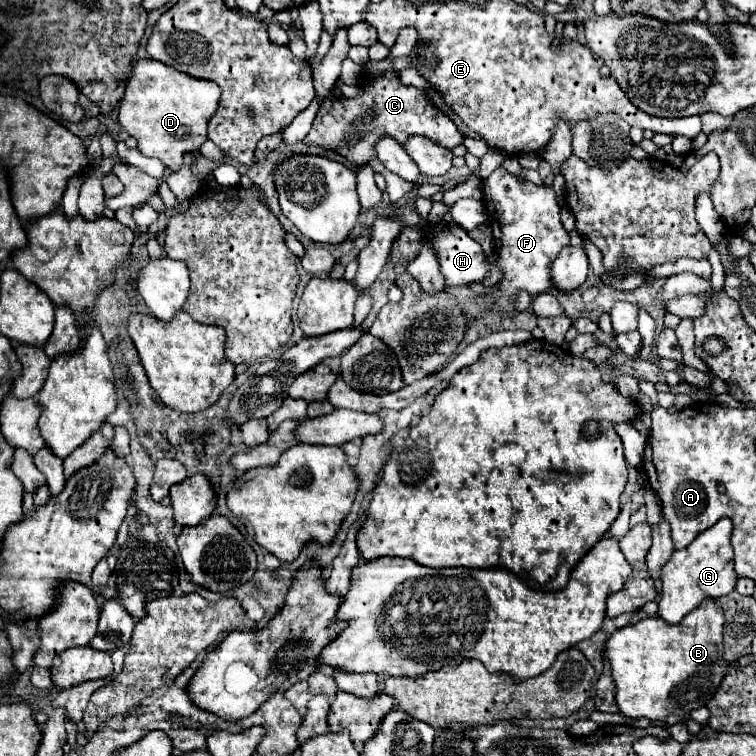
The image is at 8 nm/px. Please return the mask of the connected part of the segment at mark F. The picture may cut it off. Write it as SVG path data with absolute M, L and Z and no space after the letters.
M500 167L482 183L482 191L488 225L492 225L498 267L504 271L504 279L496 285L496 293L488 297L496 303L496 309L506 315L516 311L514 297L520 289L526 289L532 297L554 289L550 267L556 255L560 255L560 251L568 245L568 233L562 227L560 205L550 185L538 187L530 181L520 181Z

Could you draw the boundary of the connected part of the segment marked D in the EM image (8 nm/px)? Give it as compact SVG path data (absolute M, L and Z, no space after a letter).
M142 59L136 61L132 67L132 77L126 81L126 93L120 101L120 115L118 123L124 131L138 139L138 149L144 157L160 159L170 171L178 171L182 167L184 153L198 153L200 145L208 139L208 123L216 113L220 103L220 87L212 81L200 81L182 71L176 71L160 61Z

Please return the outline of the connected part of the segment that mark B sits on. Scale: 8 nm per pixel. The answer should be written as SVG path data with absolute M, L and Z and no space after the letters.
M704 599L678 625L652 617L614 631L604 641L604 651L610 661L614 699L620 713L632 719L646 717L674 725L688 717L690 711L704 707L730 667L724 661L722 623L722 609L716 601Z

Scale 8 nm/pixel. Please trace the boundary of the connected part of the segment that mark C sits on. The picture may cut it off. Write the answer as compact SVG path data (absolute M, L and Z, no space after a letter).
M364 67L360 73L358 87L360 87L360 93L352 99L326 97L322 101L318 115L312 123L312 129L304 137L306 145L332 149L358 167L364 167L370 159L376 157L374 147L380 135L392 135L392 139L396 139L400 145L404 145L410 135L428 137L436 145L446 147L446 149L462 145L464 135L458 131L452 119L444 115L440 109L436 109L422 89L402 85L400 73L384 71L372 77L368 69Z

